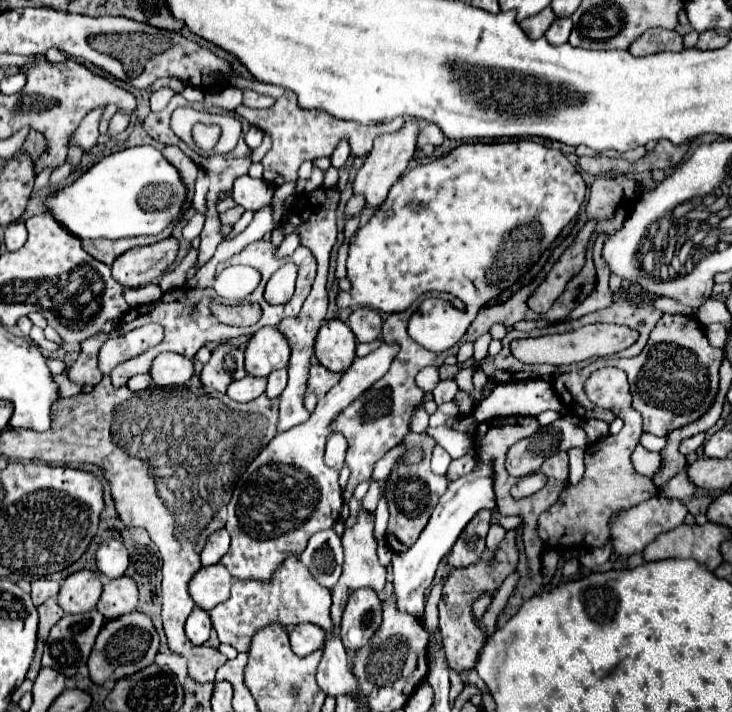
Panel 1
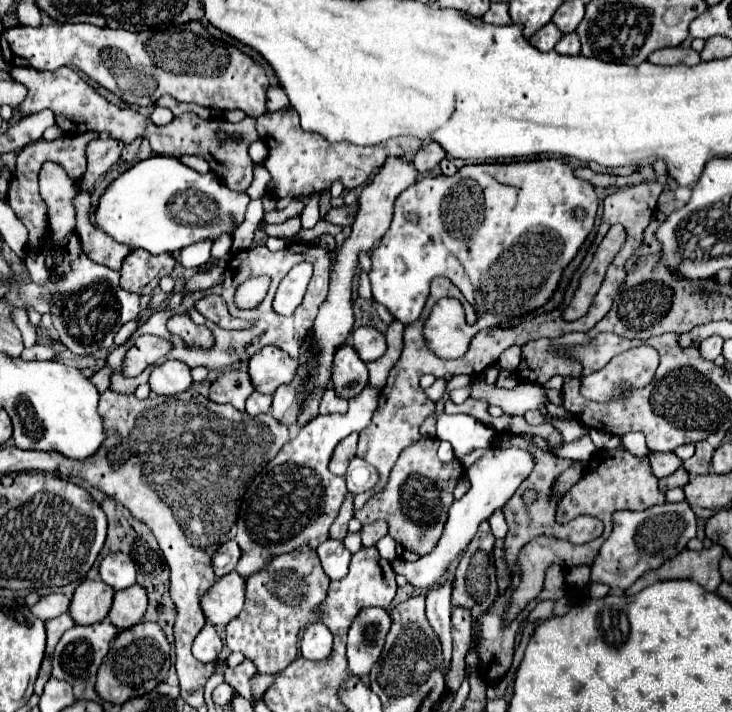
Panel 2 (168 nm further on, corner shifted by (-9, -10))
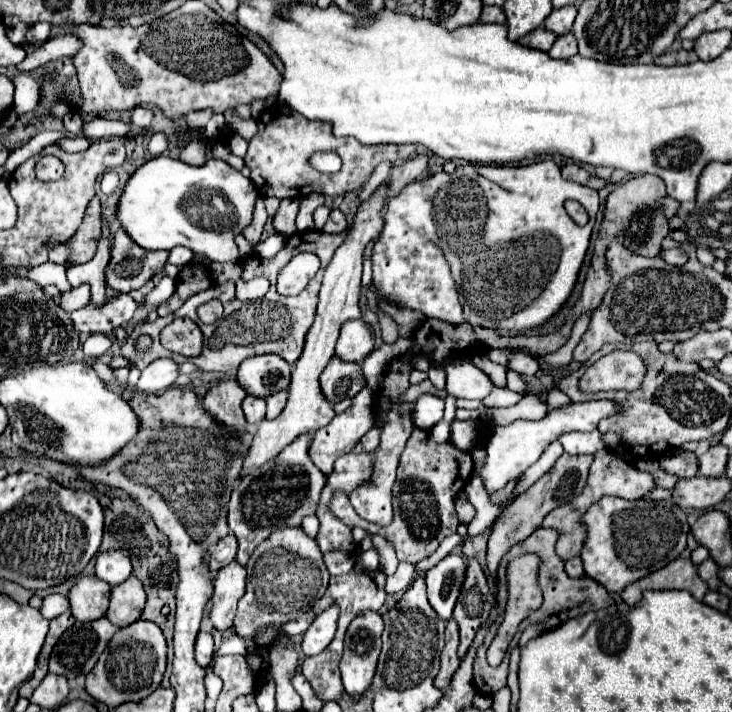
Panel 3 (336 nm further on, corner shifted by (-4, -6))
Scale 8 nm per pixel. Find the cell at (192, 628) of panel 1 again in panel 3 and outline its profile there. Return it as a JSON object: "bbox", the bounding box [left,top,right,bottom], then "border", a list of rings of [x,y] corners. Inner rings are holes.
{"bbox":[195,632,213,666],"border":[[[199,632],[197,642],[195,642],[195,660],[199,666],[207,666],[211,656],[213,656],[213,636],[209,632]]]}

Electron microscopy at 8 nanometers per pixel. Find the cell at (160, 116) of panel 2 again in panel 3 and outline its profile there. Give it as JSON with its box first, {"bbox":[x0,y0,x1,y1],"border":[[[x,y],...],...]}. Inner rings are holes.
{"bbox":[131,106,153,128],"border":[[[137,106],[133,110],[133,116],[131,116],[131,122],[135,126],[143,126],[143,128],[149,128],[151,122],[153,122],[153,110],[145,108],[145,106]]]}

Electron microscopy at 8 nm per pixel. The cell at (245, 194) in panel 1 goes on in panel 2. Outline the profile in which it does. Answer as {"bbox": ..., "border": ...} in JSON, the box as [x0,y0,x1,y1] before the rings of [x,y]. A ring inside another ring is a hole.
{"bbox":[96,156,250,254],"border":[[[152,156],[116,178],[96,210],[96,224],[116,242],[130,248],[144,248],[150,254],[176,252],[200,240],[218,240],[220,234],[232,234],[232,228],[244,220],[250,196],[234,192],[216,178],[214,172],[200,174],[178,158]]]}

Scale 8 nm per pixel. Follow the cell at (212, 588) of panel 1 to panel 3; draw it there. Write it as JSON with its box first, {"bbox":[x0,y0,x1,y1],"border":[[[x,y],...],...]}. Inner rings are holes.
{"bbox":[209,562,245,632],"border":[[[231,562],[231,566],[223,566],[215,576],[215,592],[209,610],[209,618],[215,630],[221,632],[225,628],[231,628],[237,602],[243,594],[245,594],[245,568],[237,562]]]}

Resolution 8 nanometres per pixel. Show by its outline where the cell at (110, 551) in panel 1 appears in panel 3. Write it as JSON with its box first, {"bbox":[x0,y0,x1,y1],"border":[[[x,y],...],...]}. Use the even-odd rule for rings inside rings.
{"bbox":[95,549,131,586],"border":[[[121,549],[107,550],[107,552],[97,554],[95,574],[97,574],[101,580],[109,582],[111,586],[117,586],[117,584],[125,582],[125,578],[131,576],[129,554]]]}

